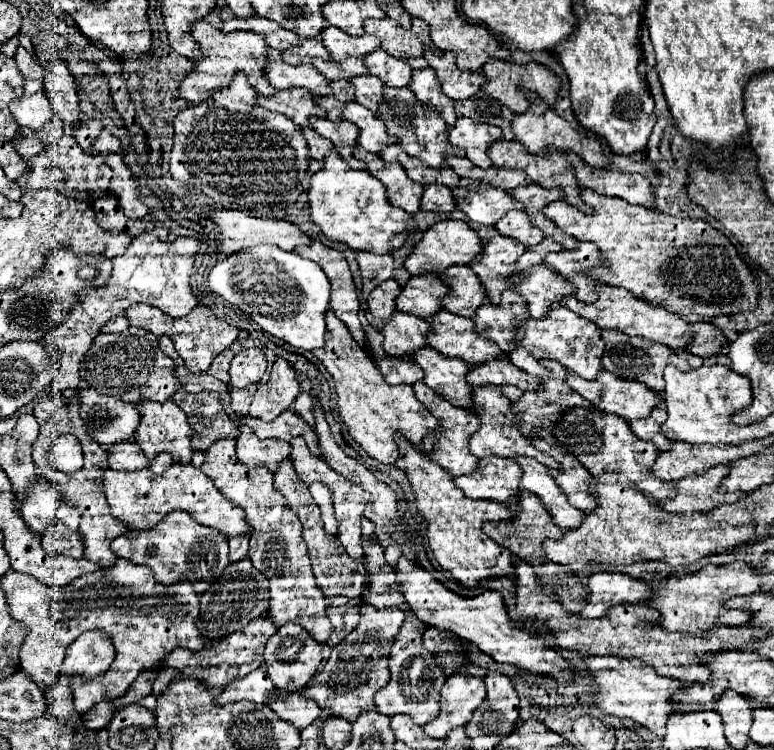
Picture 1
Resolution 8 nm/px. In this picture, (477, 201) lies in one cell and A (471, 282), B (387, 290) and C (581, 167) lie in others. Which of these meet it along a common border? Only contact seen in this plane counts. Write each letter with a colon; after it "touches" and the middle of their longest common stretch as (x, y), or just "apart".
A: apart
B: apart
C: apart

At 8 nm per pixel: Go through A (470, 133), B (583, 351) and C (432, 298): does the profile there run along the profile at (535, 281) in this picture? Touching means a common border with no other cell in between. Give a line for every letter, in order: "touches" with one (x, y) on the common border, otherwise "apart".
A: apart
B: touches (546, 314)
C: apart

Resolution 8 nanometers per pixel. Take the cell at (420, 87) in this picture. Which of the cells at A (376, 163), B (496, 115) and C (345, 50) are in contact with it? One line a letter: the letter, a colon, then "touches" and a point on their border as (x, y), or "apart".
A: apart
B: touches (455, 109)
C: apart

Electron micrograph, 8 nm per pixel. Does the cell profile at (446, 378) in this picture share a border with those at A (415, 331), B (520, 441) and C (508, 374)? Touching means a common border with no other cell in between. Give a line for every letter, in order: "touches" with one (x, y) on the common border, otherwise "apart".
A: touches (418, 350)
B: touches (471, 398)
C: touches (465, 378)

